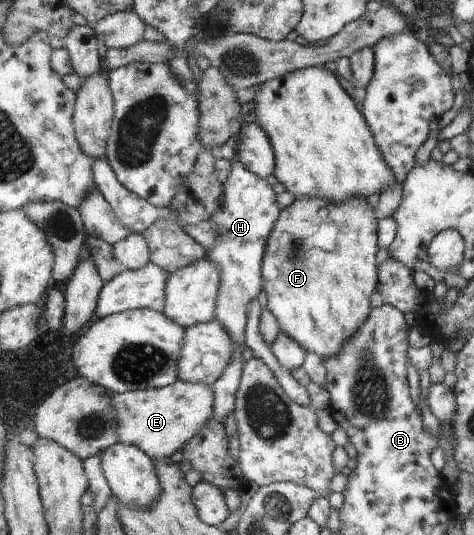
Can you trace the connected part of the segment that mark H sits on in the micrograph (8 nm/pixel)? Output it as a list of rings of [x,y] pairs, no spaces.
[[[235,154],[232,163],[232,174],[223,184],[223,197],[220,198],[220,208],[212,214],[220,226],[220,238],[214,244],[214,250],[207,250],[207,258],[220,266],[223,275],[223,285],[220,286],[219,301],[216,302],[216,319],[224,324],[224,330],[232,334],[236,340],[236,356],[224,376],[212,385],[215,394],[215,413],[213,417],[218,422],[226,422],[226,418],[235,410],[235,398],[240,390],[244,368],[244,348],[246,348],[246,322],[248,322],[248,308],[260,296],[263,290],[263,262],[268,250],[269,236],[280,218],[282,208],[278,204],[278,196],[274,188],[240,162]]]

